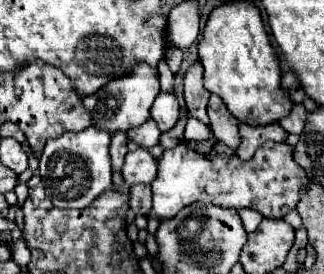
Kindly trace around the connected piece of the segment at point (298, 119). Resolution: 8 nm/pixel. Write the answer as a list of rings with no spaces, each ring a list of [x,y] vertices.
[[[294,105],[292,111],[290,111],[290,115],[284,117],[284,119],[280,121],[280,125],[282,125],[288,133],[302,133],[306,115],[308,115],[308,111],[304,109],[304,105]]]

